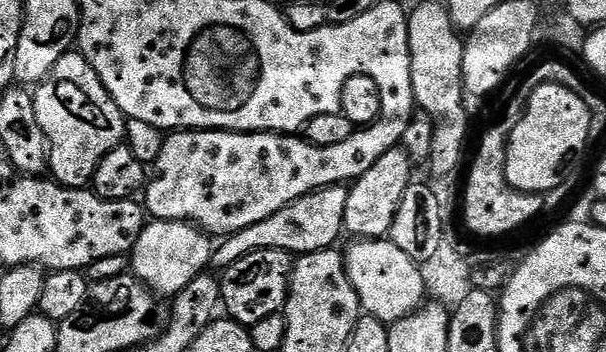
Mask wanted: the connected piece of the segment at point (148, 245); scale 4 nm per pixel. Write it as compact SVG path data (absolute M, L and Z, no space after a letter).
M151 220L144 225L141 236L135 241L129 261L130 273L148 290L154 290L159 296L164 296L163 294L174 296L212 265L213 242L204 231L190 222Z

